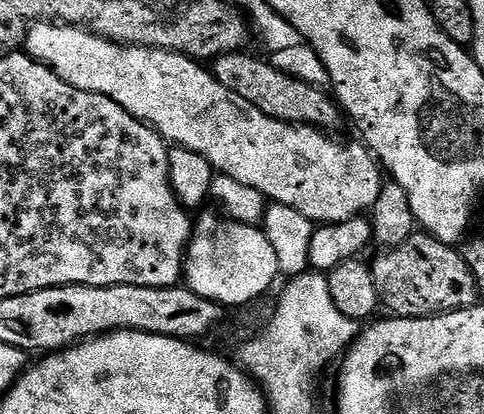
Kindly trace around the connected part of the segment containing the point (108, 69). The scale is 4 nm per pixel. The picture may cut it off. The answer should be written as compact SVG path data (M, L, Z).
M38 22L30 27L23 45L32 60L45 64L63 82L91 94L103 94L111 98L127 114L142 120L154 128L170 145L193 150L211 162L222 176L235 178L243 186L251 186L263 194L266 201L286 204L318 225L339 224L357 217L364 217L373 209L383 185L383 169L376 156L364 143L344 144L332 140L332 135L322 129L300 124L284 124L282 120L263 114L251 102L243 102L239 94L231 94L213 77L204 63L182 56L179 52L167 52L162 48L131 48L116 44L88 32L86 28L72 28L69 24Z

